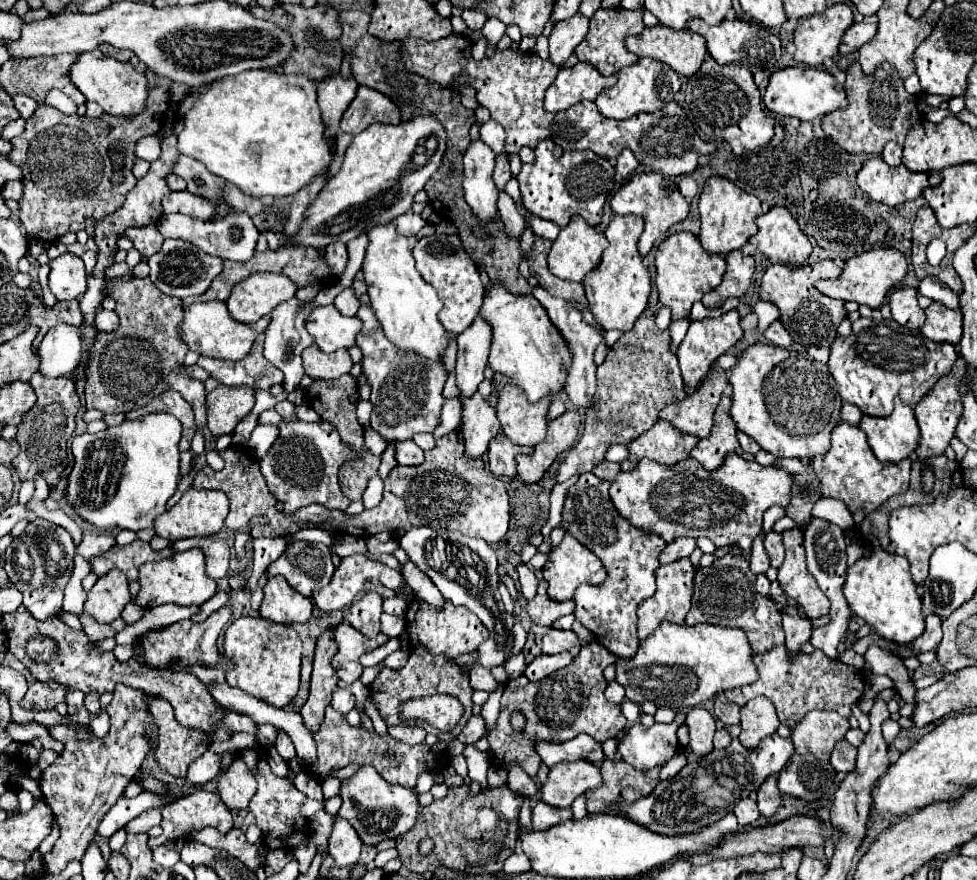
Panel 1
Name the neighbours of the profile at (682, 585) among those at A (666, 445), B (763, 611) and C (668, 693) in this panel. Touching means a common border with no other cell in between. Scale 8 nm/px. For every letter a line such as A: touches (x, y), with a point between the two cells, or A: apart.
A: apart
B: touches (691, 595)
C: touches (660, 624)

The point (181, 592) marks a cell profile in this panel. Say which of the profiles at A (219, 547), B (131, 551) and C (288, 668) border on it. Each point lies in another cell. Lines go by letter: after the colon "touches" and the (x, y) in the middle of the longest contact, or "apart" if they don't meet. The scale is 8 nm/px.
A: touches (204, 561)
B: touches (151, 561)
C: apart

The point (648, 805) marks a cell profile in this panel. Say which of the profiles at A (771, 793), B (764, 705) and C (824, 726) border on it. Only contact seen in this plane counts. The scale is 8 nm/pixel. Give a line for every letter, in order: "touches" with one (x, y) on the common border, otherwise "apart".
A: touches (765, 779)
B: touches (762, 738)
C: touches (792, 744)

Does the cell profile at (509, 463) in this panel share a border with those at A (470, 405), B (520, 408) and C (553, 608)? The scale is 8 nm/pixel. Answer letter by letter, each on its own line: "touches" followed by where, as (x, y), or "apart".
A: touches (490, 440)
B: touches (510, 439)
C: apart

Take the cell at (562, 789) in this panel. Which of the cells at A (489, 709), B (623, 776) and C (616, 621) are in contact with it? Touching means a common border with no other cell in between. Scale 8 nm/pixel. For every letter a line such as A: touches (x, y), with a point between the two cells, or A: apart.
A: apart
B: touches (601, 781)
C: apart

